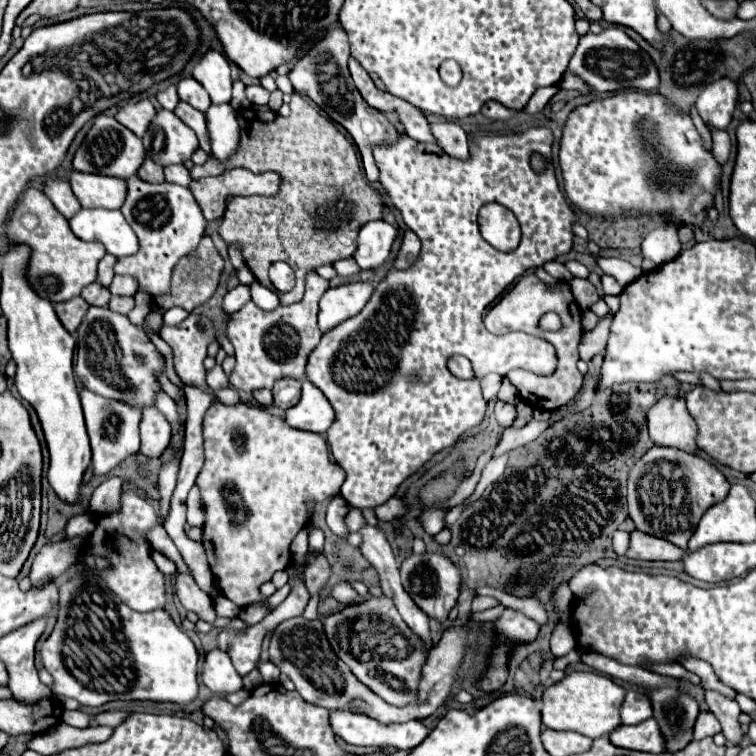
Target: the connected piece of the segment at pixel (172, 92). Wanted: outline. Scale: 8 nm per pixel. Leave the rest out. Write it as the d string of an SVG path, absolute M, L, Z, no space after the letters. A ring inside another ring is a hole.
M172 85L172 87L166 87L166 89L160 89L158 95L156 95L156 99L158 99L160 105L162 105L164 109L168 109L168 111L174 111L176 105L178 105L178 101L180 101L174 85Z

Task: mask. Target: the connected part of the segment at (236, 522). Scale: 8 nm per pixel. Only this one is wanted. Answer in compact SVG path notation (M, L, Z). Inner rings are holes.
M212 403L204 417L204 453L206 463L196 479L206 503L204 549L210 569L222 589L222 595L240 607L264 601L258 587L272 579L272 575L290 565L290 543L308 521L308 503L322 503L340 493L344 483L344 469L330 459L328 443L320 433L292 429L284 417L270 415L260 407Z

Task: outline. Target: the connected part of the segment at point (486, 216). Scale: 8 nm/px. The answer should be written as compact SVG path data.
M488 203L478 213L482 237L500 251L512 251L520 241L520 225L510 209L500 203Z

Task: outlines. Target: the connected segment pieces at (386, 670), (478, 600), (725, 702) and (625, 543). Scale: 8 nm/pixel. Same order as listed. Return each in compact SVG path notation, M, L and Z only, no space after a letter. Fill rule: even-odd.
M372 597L364 603L350 605L326 619L326 633L332 649L352 669L352 673L368 685L386 703L404 707L416 703L422 667L428 659L426 643L404 625L398 609L388 597Z
M475 596L472 601L472 611L479 612L495 607L499 604L498 600L490 596Z
M708 691L706 693L706 703L708 703L708 709L712 709L712 713L716 715L716 719L720 721L722 725L722 731L726 735L728 741L732 741L734 745L738 745L744 737L744 731L740 727L740 707L734 699L726 699L714 691Z
M615 531L612 537L612 549L617 556L624 556L628 550L630 534L625 531Z

